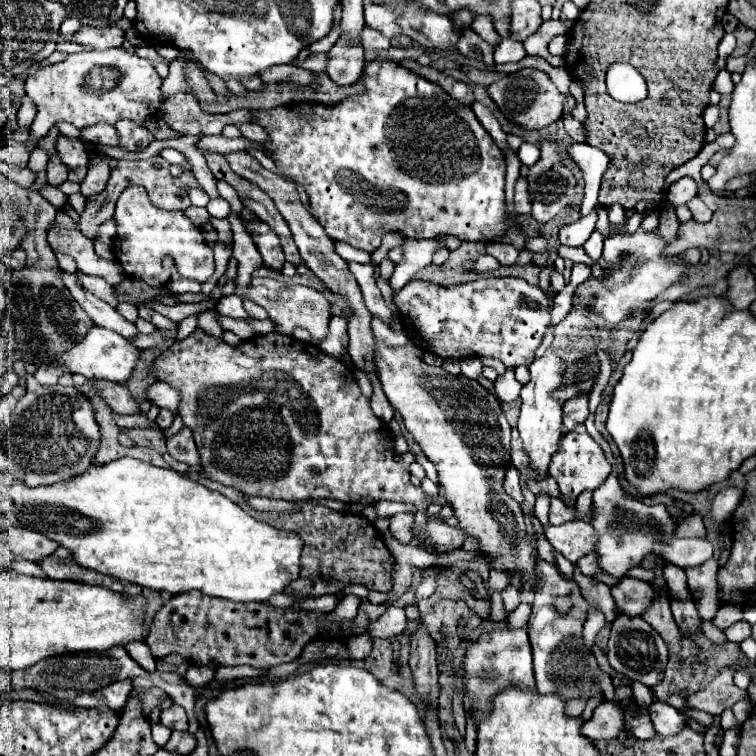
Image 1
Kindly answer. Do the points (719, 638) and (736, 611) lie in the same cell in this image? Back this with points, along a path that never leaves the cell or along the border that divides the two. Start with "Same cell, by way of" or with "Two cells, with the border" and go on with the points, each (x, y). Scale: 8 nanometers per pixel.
Two cells, with the border (710, 617), (712, 620), (712, 624), (714, 624), (716, 628), (719, 628), (720, 630), (724, 631)

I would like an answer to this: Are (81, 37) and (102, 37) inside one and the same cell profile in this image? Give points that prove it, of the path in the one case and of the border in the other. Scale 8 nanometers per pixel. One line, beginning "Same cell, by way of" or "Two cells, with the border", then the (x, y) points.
Same cell, by way of (92, 37)

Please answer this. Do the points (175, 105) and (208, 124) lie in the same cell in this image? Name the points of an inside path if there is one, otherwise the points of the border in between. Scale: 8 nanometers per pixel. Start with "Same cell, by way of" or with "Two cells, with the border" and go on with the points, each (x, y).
Same cell, by way of (191, 118), (199, 118)

